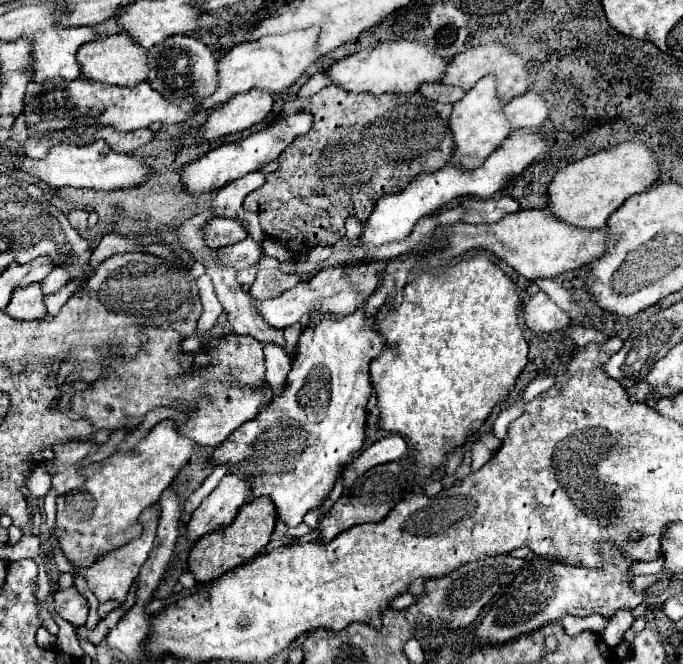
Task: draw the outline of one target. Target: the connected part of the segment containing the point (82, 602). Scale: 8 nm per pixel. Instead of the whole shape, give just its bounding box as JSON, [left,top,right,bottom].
[54,587,88,627]

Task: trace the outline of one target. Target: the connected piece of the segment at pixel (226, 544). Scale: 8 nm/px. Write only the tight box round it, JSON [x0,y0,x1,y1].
[188,497,276,583]

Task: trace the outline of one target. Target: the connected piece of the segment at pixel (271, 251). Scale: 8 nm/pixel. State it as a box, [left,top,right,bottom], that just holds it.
[263,238,293,262]

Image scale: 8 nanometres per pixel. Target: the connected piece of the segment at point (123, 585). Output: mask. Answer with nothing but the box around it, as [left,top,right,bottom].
[82,505,158,603]

